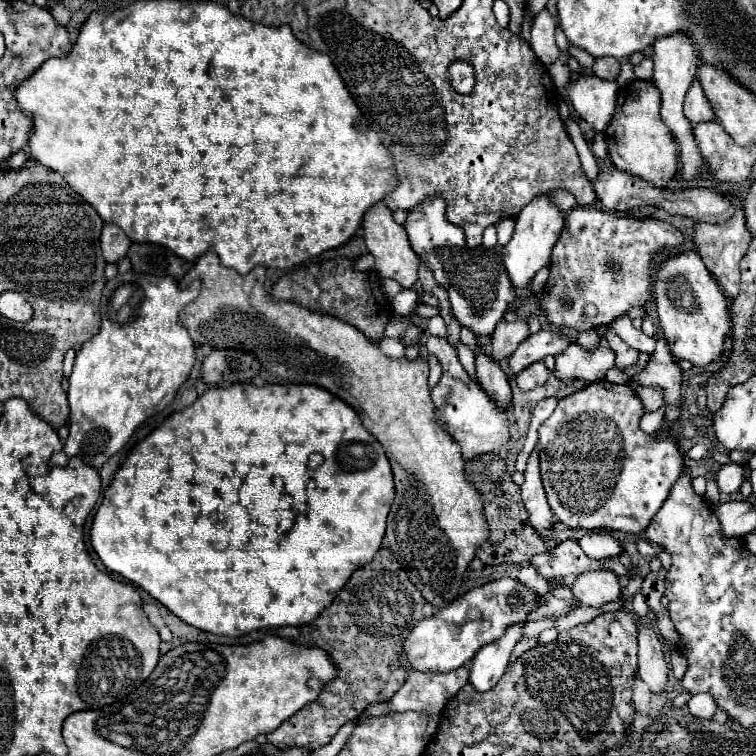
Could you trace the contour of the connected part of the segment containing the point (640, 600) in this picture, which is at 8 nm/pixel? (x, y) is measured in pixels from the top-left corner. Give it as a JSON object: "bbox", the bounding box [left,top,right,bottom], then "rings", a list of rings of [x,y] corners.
{"bbox":[632,591,650,617],"rings":[[[641,591],[634,595],[632,607],[633,612],[640,617],[646,616],[650,611],[649,607],[647,606],[646,599]]]}

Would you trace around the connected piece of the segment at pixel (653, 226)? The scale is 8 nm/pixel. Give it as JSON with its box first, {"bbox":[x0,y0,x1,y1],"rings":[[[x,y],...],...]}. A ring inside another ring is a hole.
{"bbox":[541,208,683,332],"rings":[[[573,208],[569,216],[565,218],[565,228],[561,232],[561,238],[557,240],[553,254],[551,254],[551,276],[549,282],[541,294],[543,308],[549,314],[549,322],[557,326],[573,326],[579,332],[589,330],[593,326],[607,326],[615,318],[623,316],[633,306],[643,306],[651,298],[651,270],[653,270],[653,256],[665,248],[665,246],[679,246],[683,242],[683,234],[669,222],[663,220],[639,220],[639,218],[625,218],[625,216],[613,216],[611,212],[595,210],[595,208]],[[615,262],[621,266],[623,272],[609,272],[609,264]],[[561,298],[571,298],[573,308],[561,310]]]}

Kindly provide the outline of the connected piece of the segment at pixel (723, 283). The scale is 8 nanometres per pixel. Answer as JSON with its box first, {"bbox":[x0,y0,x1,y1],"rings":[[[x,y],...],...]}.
{"bbox":[693,202,753,298],"rings":[[[733,202],[733,204],[735,204],[735,214],[727,222],[721,222],[721,224],[695,222],[695,238],[693,238],[693,244],[695,244],[697,252],[701,254],[707,270],[719,282],[719,286],[727,298],[735,298],[739,294],[739,260],[745,254],[745,250],[753,238],[751,230],[747,228],[743,204],[741,202]]]}

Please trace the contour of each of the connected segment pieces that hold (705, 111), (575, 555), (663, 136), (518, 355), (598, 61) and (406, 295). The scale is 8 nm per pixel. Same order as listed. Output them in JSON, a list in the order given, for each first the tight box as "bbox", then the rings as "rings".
[{"bbox":[685,78,715,126],"rings":[[[695,78],[695,80],[691,82],[691,88],[689,88],[689,92],[687,92],[687,98],[685,98],[685,114],[687,114],[687,118],[691,120],[693,126],[695,126],[697,122],[715,120],[711,102],[707,100],[707,96],[705,96],[705,92],[703,92],[703,88],[701,88],[699,78]]]},{"bbox":[531,540,639,578],"rings":[[[567,540],[561,542],[555,550],[533,556],[531,564],[539,570],[541,576],[545,578],[563,578],[563,576],[577,576],[583,570],[608,569],[619,576],[634,578],[639,575],[638,569],[631,572],[626,566],[612,560],[591,560],[589,556],[583,554],[577,542]]]},{"bbox":[605,80,677,188],"rings":[[[633,80],[621,86],[613,120],[605,130],[605,140],[609,156],[619,170],[656,187],[667,188],[673,174],[677,172],[677,146],[659,116],[659,108],[661,94],[649,80]]]},{"bbox":[507,330,571,374],"rings":[[[539,330],[537,334],[531,334],[509,358],[507,358],[507,370],[511,374],[519,374],[523,368],[543,360],[547,354],[561,354],[571,340],[563,334],[555,334],[549,330]]]},{"bbox":[593,56,619,80],"rings":[[[611,56],[595,58],[593,74],[603,78],[603,80],[615,80],[617,74],[619,74],[619,62],[615,62],[615,58],[611,58]]]},{"bbox":[391,288,417,316],"rings":[[[415,288],[401,290],[397,296],[391,298],[391,306],[393,306],[395,314],[399,314],[399,316],[413,314],[417,308],[417,290]]]}]

